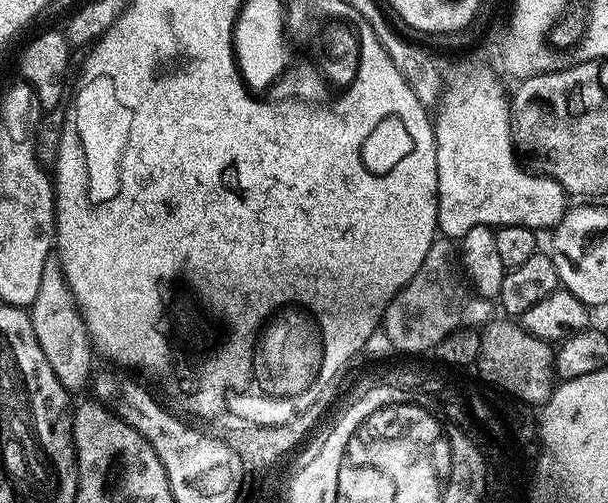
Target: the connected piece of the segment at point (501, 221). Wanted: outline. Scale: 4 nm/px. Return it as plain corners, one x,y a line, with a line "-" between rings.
486,65
456,70
445,82
436,102
437,109
438,114
435,112
432,120
438,168
438,233
451,239
462,239
477,225
523,225
535,231
553,230
566,214
568,194
551,177
518,166
516,137
512,129
510,133
510,105
502,98
502,85
497,75

